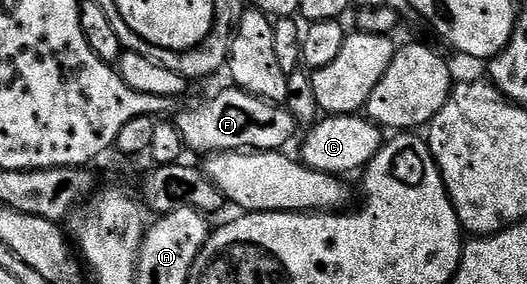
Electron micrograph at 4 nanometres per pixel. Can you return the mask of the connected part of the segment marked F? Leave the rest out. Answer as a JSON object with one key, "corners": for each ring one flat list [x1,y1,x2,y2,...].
{"corners":[[228,86,225,92,217,94,213,100,208,100,205,104,200,104,197,108,181,111,175,117,175,126,180,132,180,137,184,139,185,149,203,154,214,152,275,152,277,150,287,149,287,144,291,142,292,135,298,131,296,119,288,112,287,107,279,104,271,104,269,100,263,100,257,96,251,96,241,88]]}

